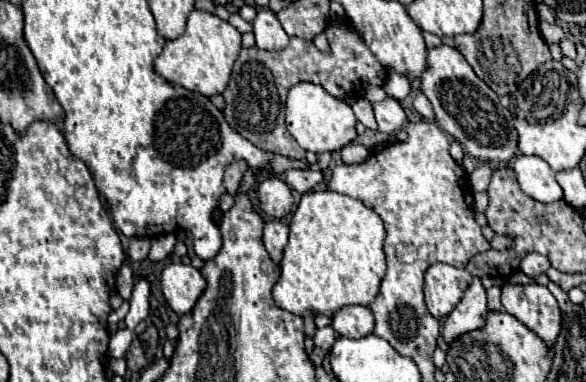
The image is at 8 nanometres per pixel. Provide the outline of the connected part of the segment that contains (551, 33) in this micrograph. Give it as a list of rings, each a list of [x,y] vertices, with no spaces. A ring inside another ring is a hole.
[[[546,21],[540,23],[540,33],[546,39],[546,43],[560,43],[564,39],[564,31],[558,25],[550,25]]]

